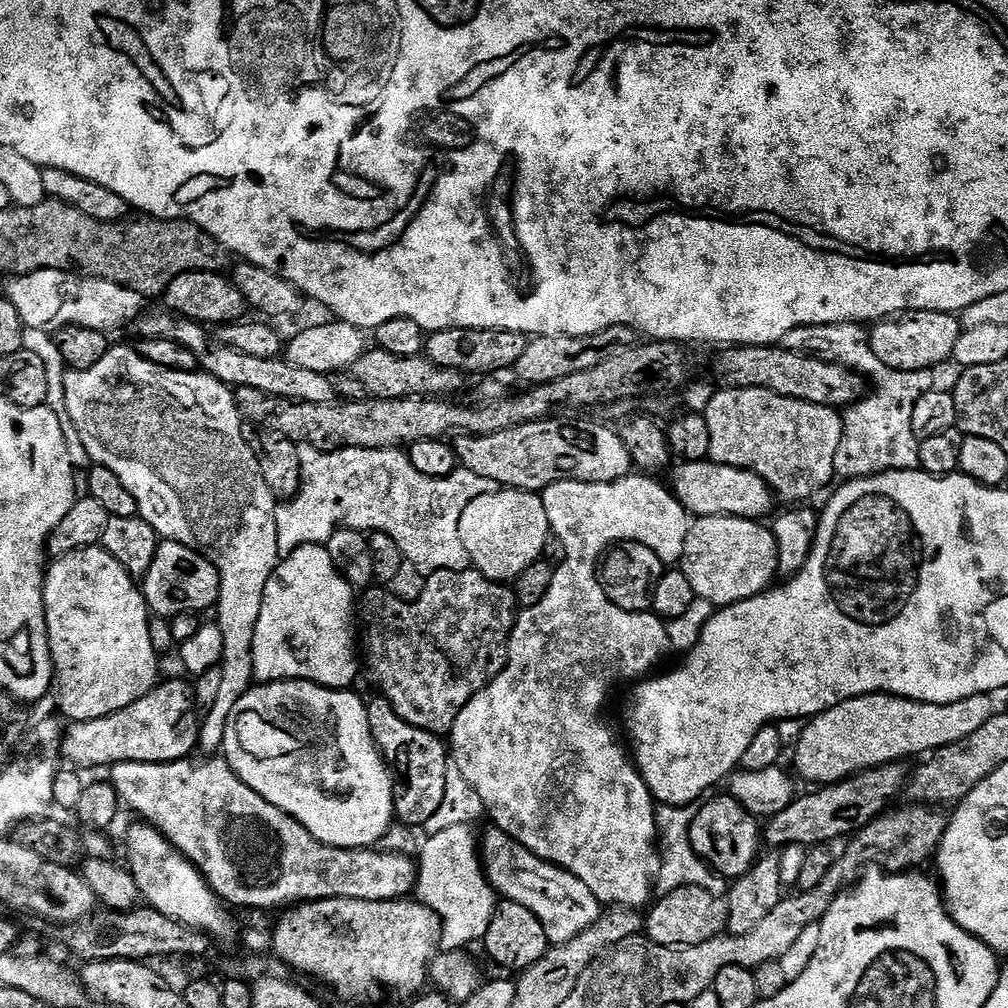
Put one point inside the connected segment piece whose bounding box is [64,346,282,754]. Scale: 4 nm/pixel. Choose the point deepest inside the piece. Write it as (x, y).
(175, 439)

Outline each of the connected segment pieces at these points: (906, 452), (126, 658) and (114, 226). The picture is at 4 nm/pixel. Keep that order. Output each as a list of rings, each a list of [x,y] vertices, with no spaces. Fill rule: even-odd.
[[[815,324],[814,326],[802,326],[790,330],[782,342],[782,347],[791,352],[801,352],[803,356],[816,356],[831,364],[841,364],[849,368],[851,372],[858,372],[865,378],[870,378],[870,384],[876,389],[869,391],[867,395],[849,404],[843,409],[844,433],[842,440],[838,442],[838,454],[834,454],[834,470],[841,481],[857,480],[863,476],[877,476],[883,472],[906,472],[919,469],[920,459],[918,450],[920,441],[916,439],[912,429],[914,418],[914,406],[922,394],[933,391],[933,373],[929,370],[917,372],[896,372],[886,367],[874,354],[874,350],[868,341],[869,329],[863,324]]]
[[[102,546],[83,548],[69,556],[53,559],[51,564],[44,577],[44,610],[46,612],[48,641],[50,642],[50,650],[52,651],[54,697],[56,696],[57,702],[60,703],[61,714],[69,716],[67,718],[69,721],[75,722],[77,720],[106,718],[106,714],[114,714],[114,710],[122,710],[126,706],[130,706],[130,702],[142,698],[151,688],[155,688],[158,683],[158,677],[156,677],[156,660],[158,660],[158,654],[150,642],[150,632],[148,630],[150,609],[148,603],[144,600],[143,591],[138,587],[134,577]]]
[[[45,198],[38,206],[22,208],[20,220],[30,224],[30,232],[40,232],[42,236],[42,266],[46,270],[64,270],[79,272],[81,276],[93,276],[109,280],[115,284],[126,286],[145,298],[161,297],[163,292],[183,272],[219,272],[225,271],[229,253],[221,248],[220,243],[206,230],[198,225],[191,224],[189,220],[157,220],[155,218],[125,218],[114,222],[102,222],[82,214],[69,204]]]

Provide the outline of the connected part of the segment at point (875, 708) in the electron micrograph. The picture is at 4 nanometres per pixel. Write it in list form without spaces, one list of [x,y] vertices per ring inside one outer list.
[[[875,692],[869,696],[850,698],[822,714],[811,717],[805,723],[800,740],[794,746],[796,752],[796,772],[804,780],[809,780],[809,785],[823,786],[844,780],[853,776],[855,772],[870,770],[874,766],[894,764],[907,761],[907,756],[920,756],[931,754],[950,746],[954,742],[962,742],[974,734],[974,730],[986,726],[988,719],[994,715],[991,695],[962,698],[962,702],[949,704],[927,704],[914,702],[901,696],[887,696],[884,692]]]

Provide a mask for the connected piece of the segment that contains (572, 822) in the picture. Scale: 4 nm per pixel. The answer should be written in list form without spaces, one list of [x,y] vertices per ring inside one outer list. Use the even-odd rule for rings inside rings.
[[[629,474],[612,484],[610,482],[587,484],[577,480],[563,480],[544,489],[542,495],[546,506],[548,526],[550,532],[557,535],[566,546],[566,560],[554,568],[550,590],[546,590],[546,598],[542,598],[542,602],[538,602],[532,608],[523,609],[517,615],[516,625],[512,627],[512,636],[508,639],[508,665],[504,668],[502,678],[492,680],[482,691],[474,694],[474,698],[470,698],[470,702],[462,710],[462,714],[458,714],[450,733],[450,739],[452,739],[452,744],[450,740],[451,763],[456,764],[458,770],[462,770],[462,778],[466,778],[466,782],[470,782],[470,786],[474,786],[478,798],[482,798],[484,803],[487,819],[492,819],[491,823],[495,827],[501,828],[510,838],[514,838],[519,844],[526,846],[526,850],[530,850],[538,858],[551,864],[557,864],[559,868],[565,868],[567,872],[574,874],[574,878],[582,878],[582,882],[586,882],[586,886],[590,886],[594,898],[598,898],[601,905],[637,910],[643,909],[653,899],[654,885],[660,870],[660,857],[658,847],[656,848],[656,838],[658,838],[656,809],[658,804],[652,791],[640,777],[640,769],[636,767],[629,749],[625,745],[624,749],[616,741],[616,732],[610,725],[600,724],[600,711],[603,710],[608,695],[619,684],[624,684],[627,680],[639,682],[653,670],[661,667],[661,665],[659,666],[660,659],[670,652],[668,626],[665,621],[659,618],[654,619],[651,611],[630,612],[615,606],[610,598],[606,597],[605,590],[602,589],[598,577],[598,565],[604,551],[612,547],[617,540],[633,540],[654,550],[654,554],[658,554],[658,558],[666,566],[675,565],[680,561],[686,546],[690,513],[665,485],[664,489],[656,480],[659,479],[648,474]],[[596,644],[600,644],[600,656],[592,656],[596,652]]]

